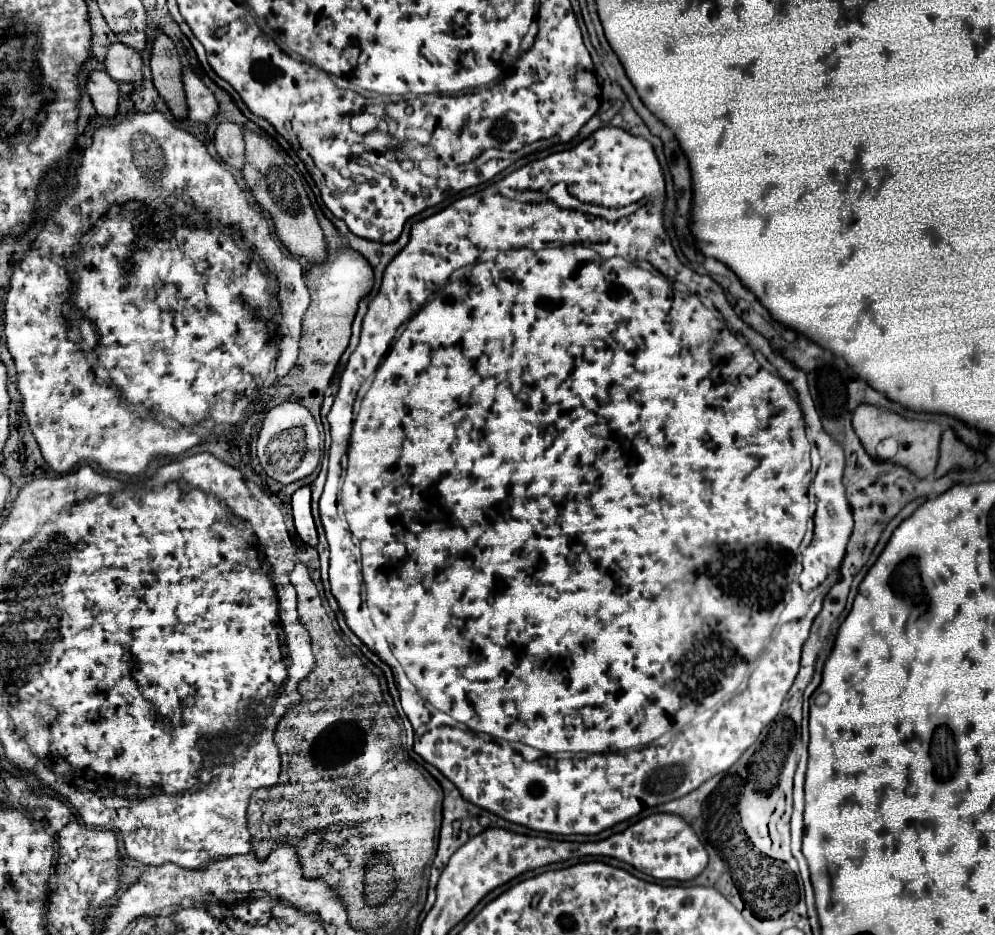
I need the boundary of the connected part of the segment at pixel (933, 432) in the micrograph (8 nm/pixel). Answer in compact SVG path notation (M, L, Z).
M858 405L856 411L854 411L854 417L852 417L852 425L854 425L854 431L860 439L860 443L864 445L864 449L874 457L874 451L876 451L876 445L886 439L886 437L894 437L900 447L902 447L902 463L898 465L904 465L908 469L912 469L918 477L930 477L936 469L936 463L938 463L938 447L940 447L940 435L942 435L942 427L938 425L938 421L918 421L918 419L906 419L898 413L892 413L892 411L886 411L886 409L880 409L876 405Z

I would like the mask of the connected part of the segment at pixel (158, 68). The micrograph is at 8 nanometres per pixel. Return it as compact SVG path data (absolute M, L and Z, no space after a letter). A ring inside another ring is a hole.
M160 33L152 41L150 53L150 71L154 87L158 89L160 97L168 103L172 115L176 119L186 119L186 95L182 89L182 63L178 59L176 47L168 35Z

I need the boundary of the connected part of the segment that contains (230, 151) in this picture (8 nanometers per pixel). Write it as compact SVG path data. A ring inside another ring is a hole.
M222 119L216 127L216 151L218 155L230 163L234 169L242 169L244 163L244 141L242 141L242 129L236 123L230 123L228 119Z

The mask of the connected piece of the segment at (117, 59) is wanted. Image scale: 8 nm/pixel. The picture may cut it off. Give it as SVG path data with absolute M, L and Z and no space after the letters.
M112 43L106 47L104 69L114 81L142 83L142 59L140 55L124 43Z

